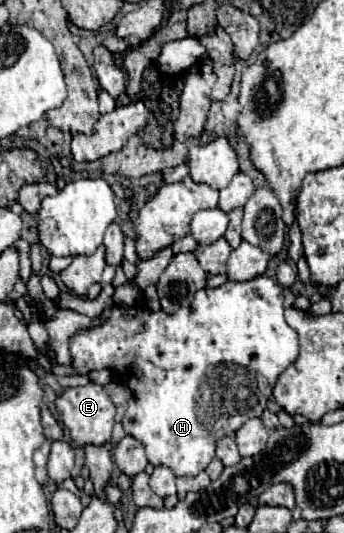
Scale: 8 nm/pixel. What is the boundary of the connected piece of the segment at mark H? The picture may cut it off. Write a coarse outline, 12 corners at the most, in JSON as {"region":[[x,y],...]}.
{"region":[[271,277],[71,339],[123,427],[193,477],[297,359]]}

